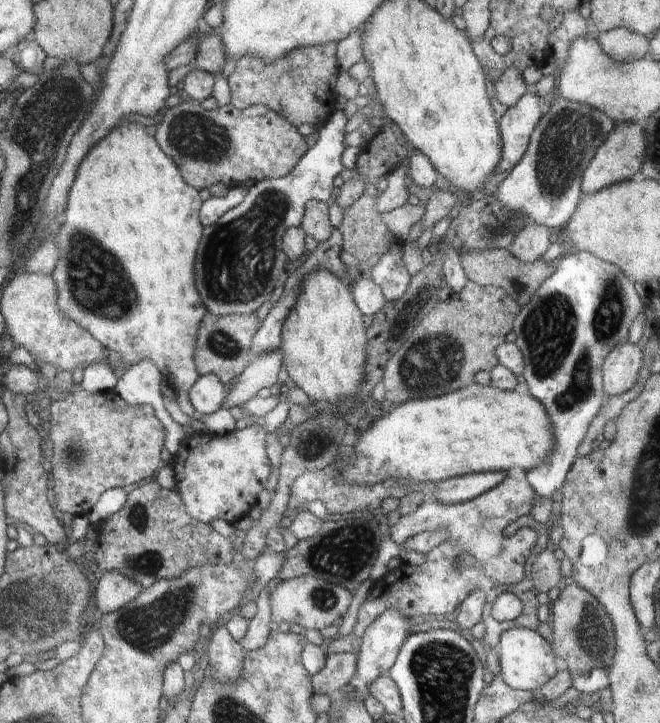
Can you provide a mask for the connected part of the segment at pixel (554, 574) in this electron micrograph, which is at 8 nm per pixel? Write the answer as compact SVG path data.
M553 549L539 551L537 556L528 564L528 577L538 592L548 592L560 582L560 563Z

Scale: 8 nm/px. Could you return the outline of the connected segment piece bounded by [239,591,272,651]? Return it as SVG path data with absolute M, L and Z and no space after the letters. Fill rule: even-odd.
M266 591L260 592L260 596L255 602L257 613L248 623L246 634L239 642L240 646L247 651L260 650L266 644L266 639L270 634L272 615L268 604L268 596L269 594Z

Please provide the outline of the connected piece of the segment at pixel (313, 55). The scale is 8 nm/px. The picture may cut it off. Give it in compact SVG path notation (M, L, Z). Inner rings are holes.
M328 42L292 50L282 60L271 65L264 64L254 56L240 58L227 79L232 106L244 110L252 105L262 105L274 110L292 126L310 124L315 128L321 127L337 108L335 84L340 70L336 53L337 42Z

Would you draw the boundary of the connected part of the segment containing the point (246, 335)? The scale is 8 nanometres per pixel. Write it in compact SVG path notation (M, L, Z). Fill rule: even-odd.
M206 313L196 332L196 344L194 348L194 364L199 376L215 374L226 387L234 385L242 371L252 359L250 342L259 327L254 314L227 314L226 316L214 316Z

